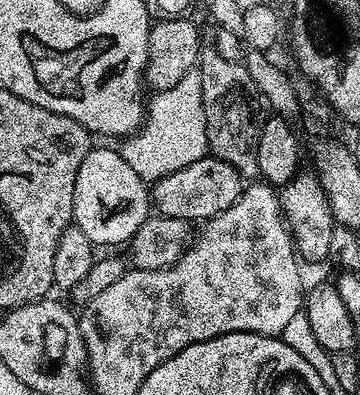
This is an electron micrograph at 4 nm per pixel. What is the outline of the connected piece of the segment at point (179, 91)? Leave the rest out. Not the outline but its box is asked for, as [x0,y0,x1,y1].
[121,70,209,182]

